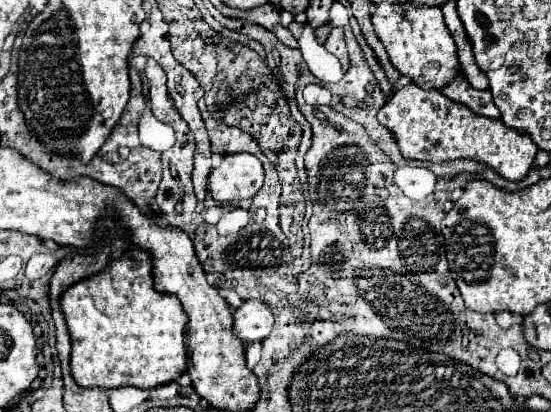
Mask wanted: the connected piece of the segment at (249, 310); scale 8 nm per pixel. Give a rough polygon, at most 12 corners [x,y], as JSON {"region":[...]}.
{"region":[[249,299],[235,311],[233,333],[263,341],[273,329],[265,303]]}

